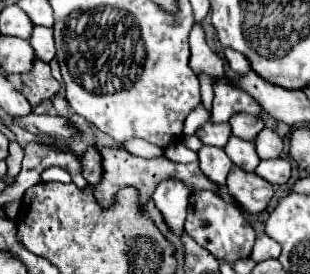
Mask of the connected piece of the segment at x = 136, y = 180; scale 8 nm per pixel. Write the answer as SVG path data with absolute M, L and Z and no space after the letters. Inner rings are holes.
M95 146L103 158L103 178L97 186L93 186L93 196L95 200L99 202L101 208L109 208L115 204L115 196L119 190L127 188L127 186L133 186L137 188L139 192L139 206L145 208L147 202L151 200L151 194L155 190L155 186L159 186L161 180L167 180L167 178L179 178L181 182L187 184L187 188L191 188L193 192L195 190L215 190L215 194L219 194L219 186L215 186L215 182L211 182L201 170L199 170L199 164L193 162L193 164L179 164L179 162L171 162L167 160L165 156L159 156L159 158L137 158L133 154L129 154L127 150L123 148L105 148L105 146Z

